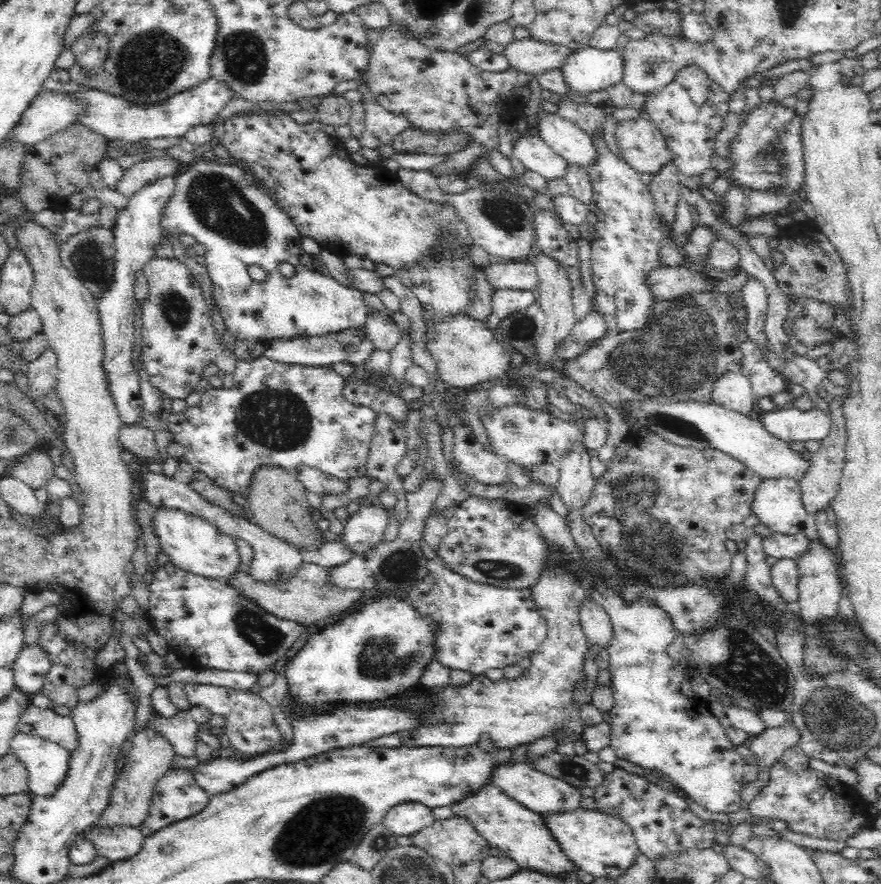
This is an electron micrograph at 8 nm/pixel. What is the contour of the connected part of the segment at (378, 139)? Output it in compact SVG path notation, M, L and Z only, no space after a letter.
M366 94L361 102L366 110L366 127L359 143L364 149L375 150L386 146L409 128L409 123L404 117L398 117L385 110L370 94Z

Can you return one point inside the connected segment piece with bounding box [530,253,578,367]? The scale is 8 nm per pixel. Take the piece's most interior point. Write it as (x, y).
(554, 286)

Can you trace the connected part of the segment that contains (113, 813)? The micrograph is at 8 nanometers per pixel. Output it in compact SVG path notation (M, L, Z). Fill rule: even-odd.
M141 728L130 739L133 742L131 752L125 758L122 772L114 781L108 806L95 822L95 827L100 830L112 831L115 827L124 826L139 827L148 818L156 782L170 770L170 762L175 756L170 743L158 737L158 734L154 734L150 729Z

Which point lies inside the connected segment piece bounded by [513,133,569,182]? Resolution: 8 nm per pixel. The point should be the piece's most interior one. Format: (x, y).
(530, 150)

